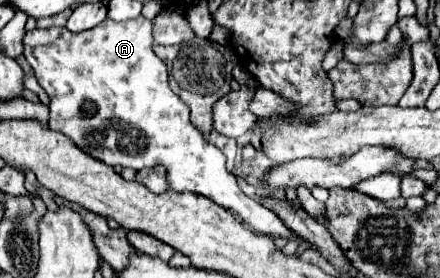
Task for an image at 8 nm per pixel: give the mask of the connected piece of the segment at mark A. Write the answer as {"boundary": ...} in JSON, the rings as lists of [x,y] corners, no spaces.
{"boundary":[[[137,17],[125,23],[115,23],[111,19],[105,19],[93,29],[71,33],[65,27],[49,27],[49,29],[33,29],[27,31],[23,37],[25,45],[25,59],[35,71],[35,77],[39,85],[47,91],[51,105],[49,105],[49,129],[61,131],[67,135],[77,147],[91,153],[91,157],[115,167],[131,167],[135,171],[143,167],[163,165],[167,169],[169,189],[173,191],[191,191],[205,195],[213,199],[217,205],[231,209],[241,221],[245,221],[251,229],[269,235],[269,237],[283,237],[287,241],[297,241],[299,247],[309,245],[311,251],[321,253],[315,243],[307,241],[305,237],[291,231],[273,211],[257,203],[255,199],[249,199],[239,187],[235,177],[225,169],[225,155],[211,145],[191,123],[189,119],[189,107],[171,91],[169,87],[169,75],[163,61],[153,53],[153,37],[151,37],[151,21],[145,17]]]}

